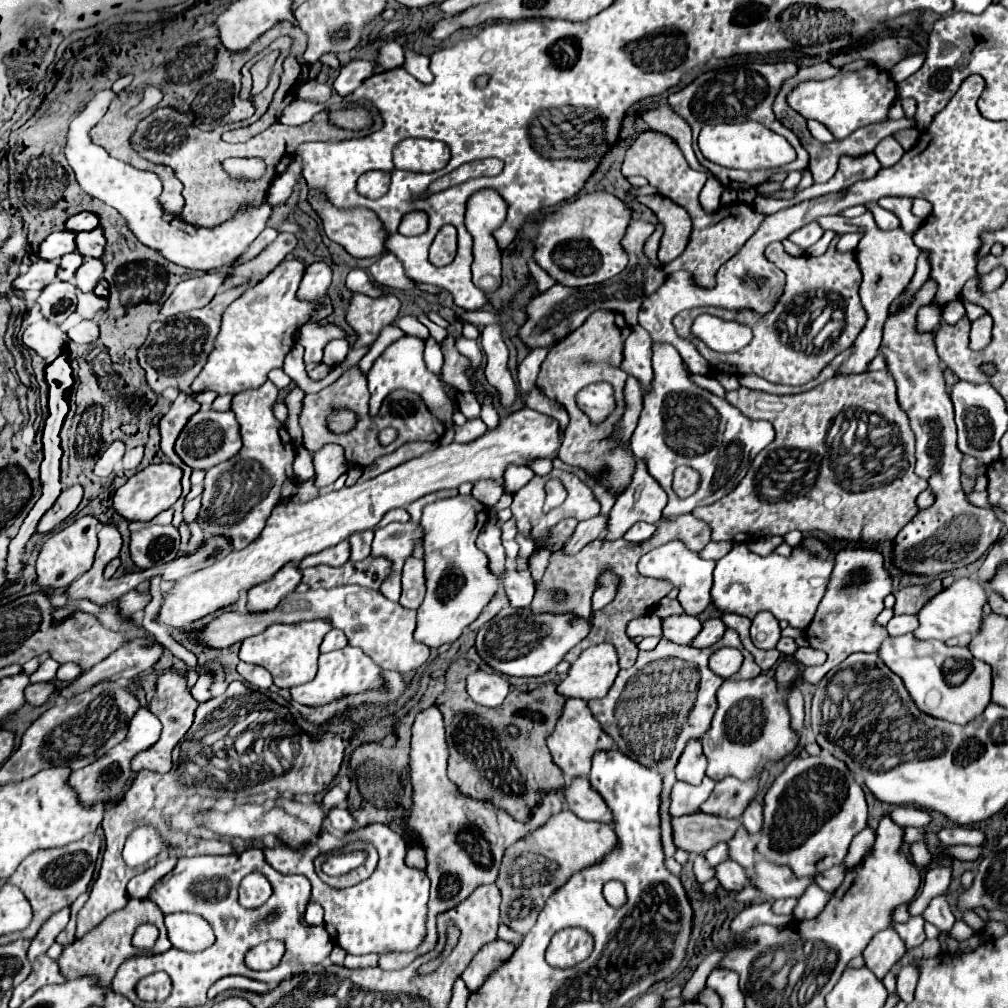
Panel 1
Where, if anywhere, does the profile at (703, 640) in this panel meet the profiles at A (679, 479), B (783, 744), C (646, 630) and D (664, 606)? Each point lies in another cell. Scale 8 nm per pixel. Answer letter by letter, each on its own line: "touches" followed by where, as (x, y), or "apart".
A: apart
B: apart
C: apart
D: apart

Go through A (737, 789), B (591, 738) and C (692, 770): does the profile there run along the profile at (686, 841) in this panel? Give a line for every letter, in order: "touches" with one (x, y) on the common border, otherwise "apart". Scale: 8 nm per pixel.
A: touches (718, 815)
B: apart
C: apart

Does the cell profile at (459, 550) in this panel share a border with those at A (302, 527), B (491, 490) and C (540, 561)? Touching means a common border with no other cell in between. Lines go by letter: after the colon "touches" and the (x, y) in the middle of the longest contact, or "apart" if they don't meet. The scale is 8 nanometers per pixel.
A: touches (465, 482)
B: touches (478, 499)
C: touches (531, 575)

